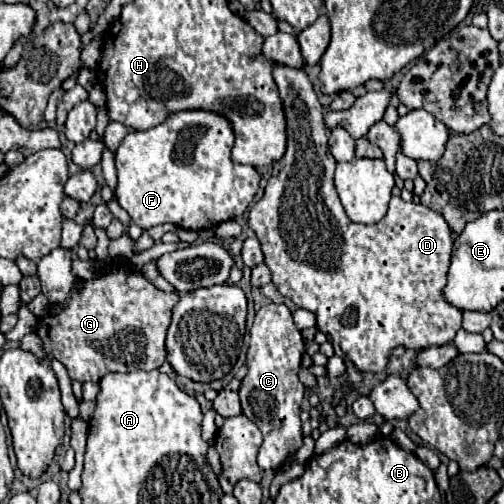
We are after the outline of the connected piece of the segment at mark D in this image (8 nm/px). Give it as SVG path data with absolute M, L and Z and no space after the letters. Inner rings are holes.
M272 64L272 76L274 76L274 82L278 86L278 92L280 92L280 98L282 98L282 104L284 104L284 114L286 114L286 152L280 160L276 160L272 166L272 176L264 188L264 196L260 202L256 202L252 208L250 208L250 214L248 214L248 226L254 230L256 238L260 240L260 248L264 252L264 264L270 268L272 272L272 284L278 288L278 292L286 298L290 298L296 306L300 308L306 308L310 310L314 316L316 316L316 330L324 332L326 336L332 338L332 342L336 342L342 352L354 362L354 366L360 370L360 372L382 372L386 368L386 362L390 358L390 352L396 348L396 346L406 346L406 348L412 348L412 350L422 350L422 348L430 348L430 346L442 346L442 344L448 344L454 334L462 328L462 310L454 308L452 304L448 304L442 296L442 288L446 284L446 272L448 272L448 264L450 264L450 254L452 254L452 244L454 244L454 234L448 226L448 222L444 220L442 214L434 212L432 208L424 206L424 204L416 204L416 202L404 202L400 196L392 196L390 200L390 206L388 206L388 214L376 222L376 224L356 224L356 222L350 222L350 218L346 216L340 200L338 200L338 194L336 194L336 188L334 188L334 168L336 168L336 160L334 156L330 156L328 152L328 132L324 128L324 110L322 110L322 104L318 102L318 96L306 76L306 72L302 68L290 68L290 66L284 66L284 64Z

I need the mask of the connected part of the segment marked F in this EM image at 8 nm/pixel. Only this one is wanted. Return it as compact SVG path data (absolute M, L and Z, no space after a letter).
M184 110L178 114L170 114L166 122L150 130L130 132L116 152L118 204L132 216L132 222L144 230L166 222L184 230L208 230L218 226L220 222L242 216L256 196L260 174L254 166L234 164L230 160L232 144L234 134L230 122L224 116L206 110Z

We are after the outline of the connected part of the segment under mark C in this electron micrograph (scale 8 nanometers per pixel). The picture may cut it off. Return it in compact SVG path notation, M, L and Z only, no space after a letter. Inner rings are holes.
M286 304L262 306L256 312L250 328L250 346L246 358L248 374L240 388L242 412L264 434L264 444L258 452L258 464L262 470L278 470L284 460L302 446L300 402L304 398L304 384L298 380L302 352L304 340L292 322L290 308Z

